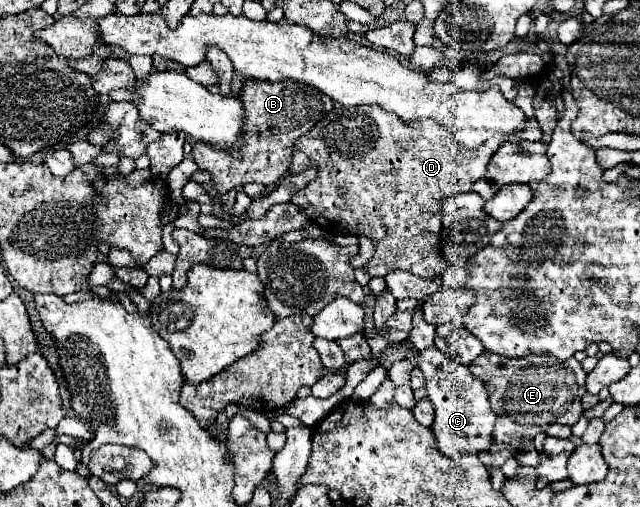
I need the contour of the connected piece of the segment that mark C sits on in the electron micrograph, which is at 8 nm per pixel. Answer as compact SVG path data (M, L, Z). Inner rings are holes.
M399 342L397 346L401 346L403 358L409 360L415 368L419 368L425 376L427 398L431 400L433 410L435 410L435 422L431 430L435 434L435 444L439 452L443 452L451 460L457 460L461 456L487 454L489 444L493 442L491 434L495 428L497 414L491 408L489 392L485 384L479 378L475 378L467 366L455 364L451 358L441 354L437 348L419 352L409 342ZM435 402L439 402L437 408L435 408Z

